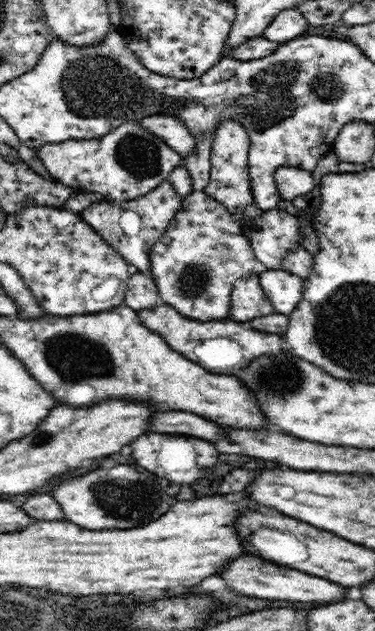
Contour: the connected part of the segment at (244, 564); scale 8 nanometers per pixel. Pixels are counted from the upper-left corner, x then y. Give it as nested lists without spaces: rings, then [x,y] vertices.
[[[241,555],[241,559],[235,559],[233,563],[225,565],[223,579],[231,589],[241,591],[249,597],[275,599],[275,601],[285,599],[285,601],[301,601],[301,603],[313,603],[313,601],[331,603],[331,601],[341,601],[345,595],[345,589],[337,583],[307,575],[303,571],[295,571],[291,567],[279,567],[279,565],[263,561],[261,557],[255,557],[255,555]]]

